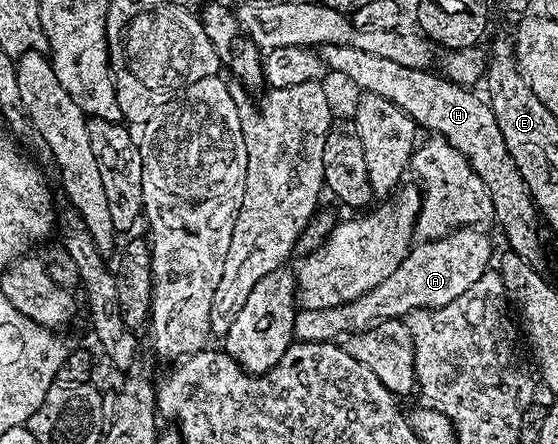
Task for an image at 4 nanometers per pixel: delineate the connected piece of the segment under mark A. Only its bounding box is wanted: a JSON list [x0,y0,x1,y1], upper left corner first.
[294,226,494,342]

